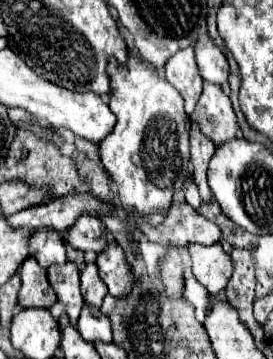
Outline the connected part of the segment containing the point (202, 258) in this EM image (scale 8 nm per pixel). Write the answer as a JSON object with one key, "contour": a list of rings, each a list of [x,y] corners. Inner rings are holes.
{"contour":[[[192,244],[188,246],[188,250],[192,256],[192,274],[196,276],[196,280],[206,286],[210,294],[218,294],[220,290],[224,290],[232,276],[232,260],[224,252],[222,244]]]}

